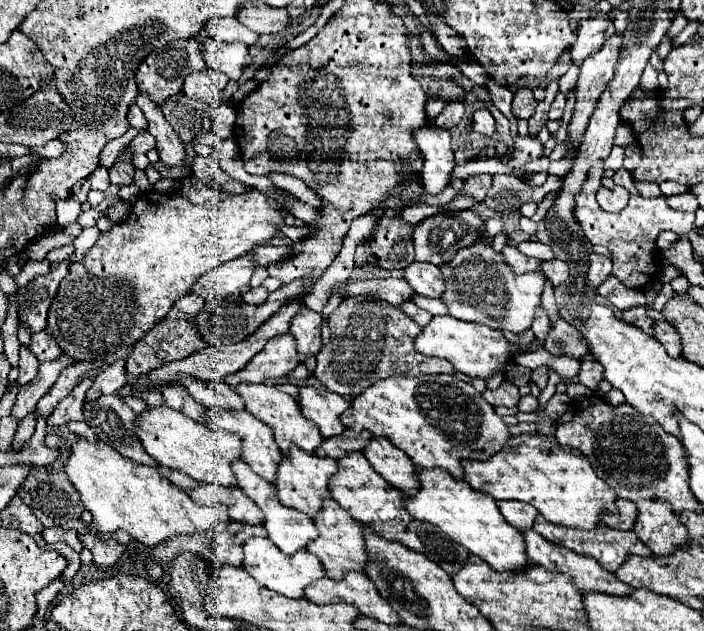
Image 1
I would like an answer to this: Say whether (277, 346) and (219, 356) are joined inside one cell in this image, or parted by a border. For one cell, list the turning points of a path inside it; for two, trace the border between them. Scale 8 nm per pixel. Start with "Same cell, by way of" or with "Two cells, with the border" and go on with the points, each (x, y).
Two cells, with the border (224, 380), (228, 375), (233, 375), (244, 369), (264, 349), (264, 345), (272, 337), (289, 332)

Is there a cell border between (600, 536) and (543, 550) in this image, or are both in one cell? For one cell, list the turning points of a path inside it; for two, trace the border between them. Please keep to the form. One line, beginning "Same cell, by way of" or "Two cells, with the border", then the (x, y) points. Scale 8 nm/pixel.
Two cells, with the border (533, 528), (544, 539), (571, 549), (574, 553), (578, 553), (578, 555), (591, 557), (593, 560), (598, 561), (600, 567), (615, 572)

